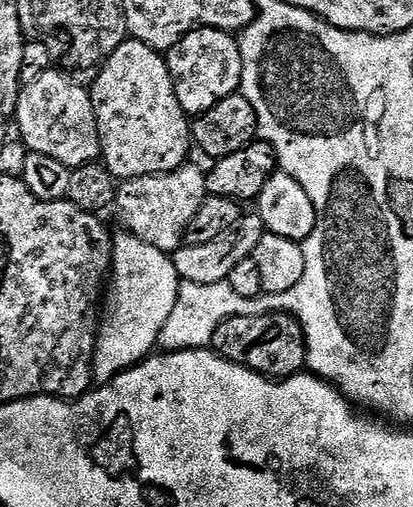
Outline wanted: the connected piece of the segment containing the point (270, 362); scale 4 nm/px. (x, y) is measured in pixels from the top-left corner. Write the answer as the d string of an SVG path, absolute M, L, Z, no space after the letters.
M255 311L251 315L232 317L221 324L218 340L221 356L270 379L296 377L307 365L309 346L305 344L305 332L300 321L289 313Z

